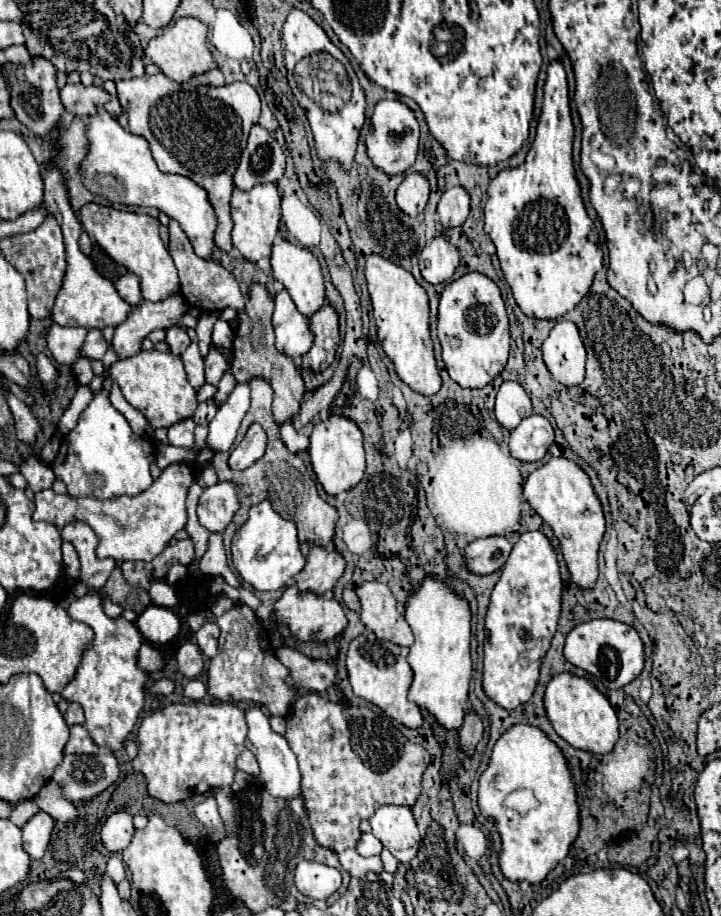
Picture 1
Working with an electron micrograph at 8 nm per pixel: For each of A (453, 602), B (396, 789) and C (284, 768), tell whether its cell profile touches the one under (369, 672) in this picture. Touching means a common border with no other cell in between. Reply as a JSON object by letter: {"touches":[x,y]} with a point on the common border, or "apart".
{"A":{"touches":[411,683]},"B":{"touches":[386,714]},"C":"apart"}

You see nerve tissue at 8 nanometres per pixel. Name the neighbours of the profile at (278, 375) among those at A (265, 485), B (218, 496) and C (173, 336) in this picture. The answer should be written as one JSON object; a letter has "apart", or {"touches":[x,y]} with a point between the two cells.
{"A":{"touches":[271,397]},"B":"apart","C":"apart"}

